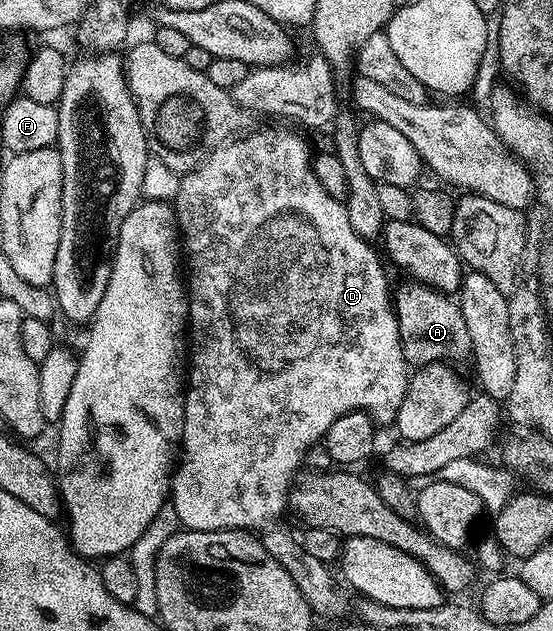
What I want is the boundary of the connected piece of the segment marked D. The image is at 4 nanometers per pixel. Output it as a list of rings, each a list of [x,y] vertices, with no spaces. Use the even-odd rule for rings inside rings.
[[[263,129],[260,133],[250,133],[214,149],[196,169],[182,174],[179,178],[179,190],[173,198],[175,219],[179,222],[181,253],[185,258],[189,376],[185,381],[183,398],[181,456],[171,479],[169,504],[174,507],[183,529],[263,531],[274,526],[278,522],[275,520],[283,512],[288,512],[291,487],[304,468],[307,453],[317,441],[315,429],[326,431],[333,427],[333,423],[337,423],[337,419],[341,419],[341,415],[356,411],[370,413],[376,426],[394,426],[409,380],[409,366],[403,354],[399,324],[395,318],[393,289],[392,286],[387,286],[384,262],[378,252],[375,254],[371,250],[372,242],[353,231],[346,204],[333,199],[333,195],[329,195],[329,191],[325,191],[321,183],[317,183],[317,175],[313,175],[311,170],[313,149],[287,129]]]

